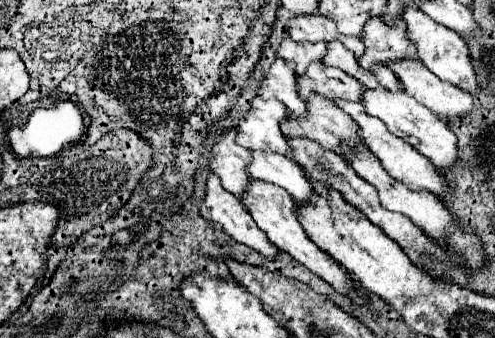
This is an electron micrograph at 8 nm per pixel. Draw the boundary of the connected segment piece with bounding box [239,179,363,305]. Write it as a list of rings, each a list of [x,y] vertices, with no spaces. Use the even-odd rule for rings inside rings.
[[[251,179],[247,189],[243,191],[243,195],[239,197],[239,201],[243,205],[247,205],[247,211],[251,213],[251,217],[255,219],[257,227],[267,235],[267,239],[277,245],[279,249],[287,251],[293,259],[297,259],[301,265],[305,265],[309,271],[317,273],[321,279],[325,279],[329,285],[333,285],[339,293],[343,295],[349,295],[355,303],[363,305],[363,299],[357,295],[357,291],[353,289],[353,281],[351,281],[351,275],[339,265],[335,263],[331,257],[327,257],[327,253],[321,253],[319,247],[313,245],[313,241],[307,237],[307,233],[303,231],[301,223],[297,221],[297,215],[295,215],[295,201],[289,197],[289,193],[283,189],[283,187],[275,187],[273,183],[267,183],[267,181],[259,181],[259,179]]]

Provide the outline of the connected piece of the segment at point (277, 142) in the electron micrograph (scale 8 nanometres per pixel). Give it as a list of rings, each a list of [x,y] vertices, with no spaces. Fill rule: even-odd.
[[[255,97],[251,109],[237,123],[235,141],[245,149],[271,149],[285,157],[293,157],[281,129],[279,121],[287,117],[287,107],[279,99]]]

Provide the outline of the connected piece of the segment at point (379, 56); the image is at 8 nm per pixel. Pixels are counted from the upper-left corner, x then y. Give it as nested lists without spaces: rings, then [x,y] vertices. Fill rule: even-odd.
[[[371,17],[363,25],[361,41],[365,45],[365,55],[359,57],[359,65],[363,69],[371,69],[375,63],[397,61],[397,59],[417,59],[415,45],[411,45],[405,37],[405,25],[403,19],[395,19],[395,23],[389,27],[379,17]]]

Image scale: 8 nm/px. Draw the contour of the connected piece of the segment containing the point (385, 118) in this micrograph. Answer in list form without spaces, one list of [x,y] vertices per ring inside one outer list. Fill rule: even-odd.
[[[365,89],[361,101],[365,105],[365,113],[381,119],[393,135],[397,135],[397,137],[405,139],[409,145],[413,145],[435,167],[449,169],[453,165],[453,161],[457,159],[457,137],[451,133],[451,129],[447,129],[445,121],[441,121],[437,115],[433,115],[425,105],[417,103],[415,97],[407,95],[405,91]]]

